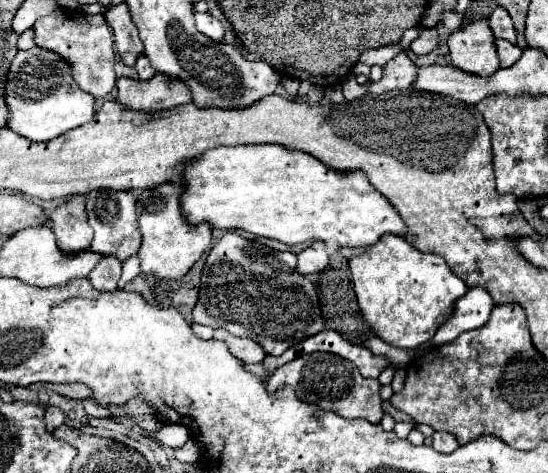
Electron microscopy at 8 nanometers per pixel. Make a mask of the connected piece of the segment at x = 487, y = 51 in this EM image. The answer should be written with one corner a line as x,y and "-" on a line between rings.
473,19
449,37
451,65
469,75
489,77
499,69
499,57
493,47
493,33
487,19

